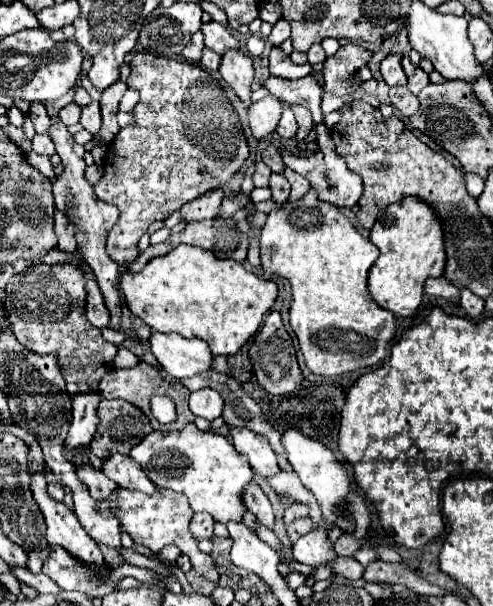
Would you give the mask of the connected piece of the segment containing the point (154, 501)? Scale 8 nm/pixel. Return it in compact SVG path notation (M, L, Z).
M119 488L107 500L97 500L97 510L103 516L117 518L121 528L133 538L135 544L145 546L145 548L149 548L153 552L159 552L167 544L175 544L183 554L187 554L191 558L193 568L205 580L209 580L209 582L219 580L219 576L217 576L219 572L215 570L215 560L211 558L211 554L205 554L205 552L199 550L197 538L193 538L193 534L189 530L193 510L187 504L187 496L179 496L177 492L163 490L163 488L159 488L155 494L145 494L145 492L137 492L137 490Z

